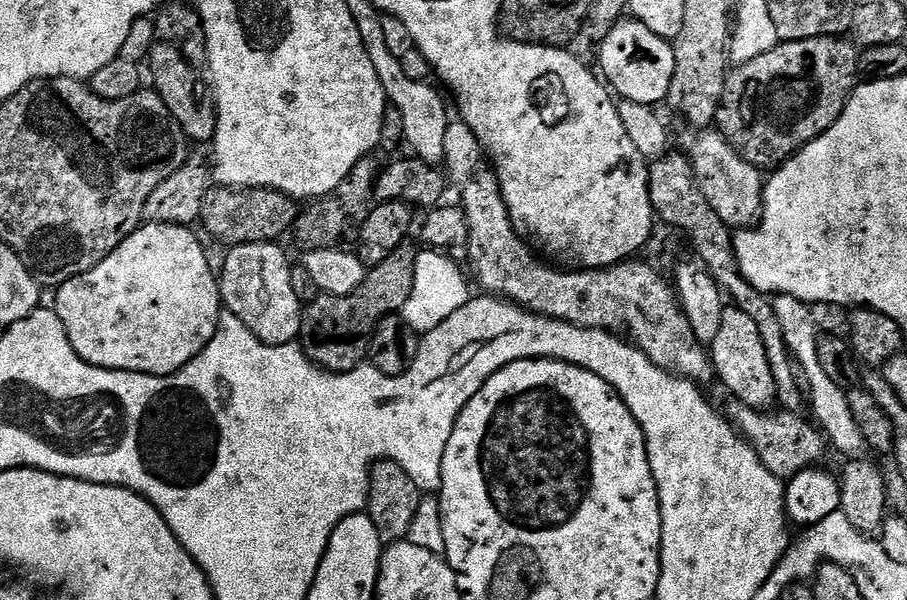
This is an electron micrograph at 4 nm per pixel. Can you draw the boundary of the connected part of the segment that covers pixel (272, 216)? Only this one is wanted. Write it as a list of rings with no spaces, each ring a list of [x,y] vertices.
[[[213,187],[204,200],[202,225],[224,246],[237,244],[271,244],[280,235],[291,233],[293,224],[300,216],[301,205],[292,197],[269,188],[221,188]]]

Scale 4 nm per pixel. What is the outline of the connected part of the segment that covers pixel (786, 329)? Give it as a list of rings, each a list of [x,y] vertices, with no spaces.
[[[777,295],[772,300],[772,309],[778,318],[780,333],[788,347],[789,356],[792,357],[795,367],[804,372],[807,381],[810,382],[810,390],[806,396],[810,401],[810,408],[812,404],[812,412],[816,415],[815,423],[819,431],[831,447],[833,444],[838,451],[845,452],[845,457],[859,457],[863,453],[860,451],[865,451],[866,445],[862,438],[862,430],[858,430],[858,424],[854,422],[854,414],[850,414],[848,392],[834,386],[834,381],[823,372],[822,365],[818,363],[818,329],[812,321],[813,309],[803,300],[782,295]]]

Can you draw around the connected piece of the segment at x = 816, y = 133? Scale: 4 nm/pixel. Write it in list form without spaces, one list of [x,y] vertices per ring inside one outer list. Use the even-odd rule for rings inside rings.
[[[838,36],[777,42],[766,54],[729,71],[715,127],[755,168],[779,168],[838,122],[858,86],[860,54],[861,49],[851,39]]]

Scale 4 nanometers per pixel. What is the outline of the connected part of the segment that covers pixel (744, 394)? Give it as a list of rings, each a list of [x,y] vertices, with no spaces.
[[[735,306],[725,307],[722,322],[718,325],[718,334],[714,334],[714,342],[710,346],[710,359],[715,375],[720,376],[726,391],[737,404],[748,408],[768,410],[776,399],[774,378],[770,374],[770,358],[766,358],[766,346],[762,346],[762,336],[754,326],[748,314]]]

